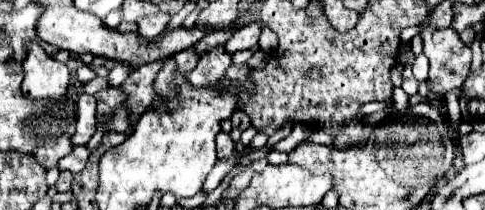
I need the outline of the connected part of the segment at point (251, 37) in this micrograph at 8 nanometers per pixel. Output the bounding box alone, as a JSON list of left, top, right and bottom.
[225,23,261,53]

